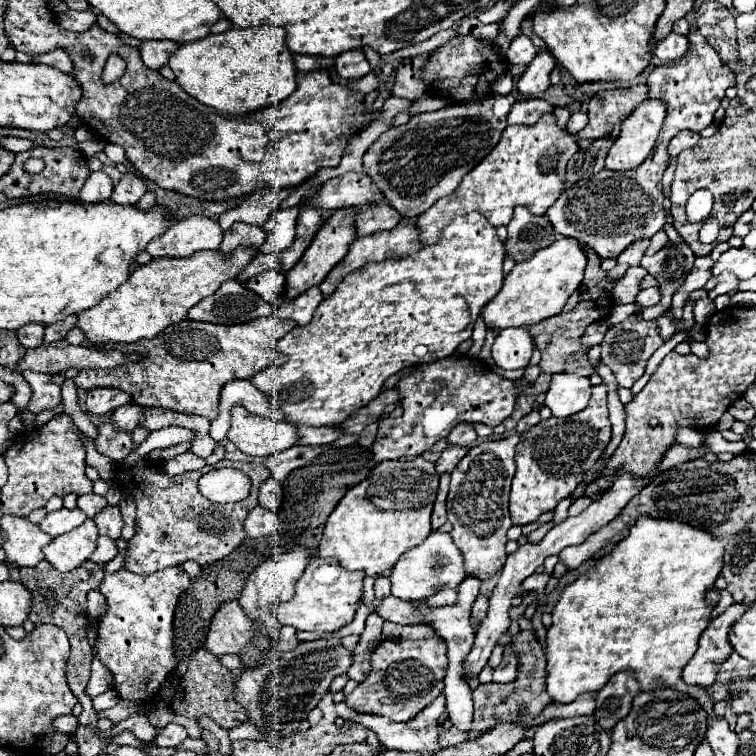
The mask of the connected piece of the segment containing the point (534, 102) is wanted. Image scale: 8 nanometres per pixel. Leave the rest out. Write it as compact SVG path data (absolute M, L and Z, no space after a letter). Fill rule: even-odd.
M520 99L508 113L508 125L534 125L544 113L552 113L554 107L544 99Z

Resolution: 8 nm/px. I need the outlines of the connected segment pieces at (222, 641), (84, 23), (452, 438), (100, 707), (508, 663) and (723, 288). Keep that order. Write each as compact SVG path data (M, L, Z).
M234 599L214 613L206 637L206 649L218 657L226 653L240 653L256 635L258 631L254 621Z
M66 11L64 15L60 15L60 25L68 31L76 31L82 33L86 31L92 23L96 23L96 15L94 11Z
M460 423L448 433L446 441L448 441L448 445L466 445L468 447L476 441L476 437L478 437L476 431L468 423Z
M108 689L108 691L104 691L102 695L94 697L94 707L96 707L96 711L106 711L106 709L114 707L118 701L120 701L118 691L116 691L116 689Z
M508 645L508 649L506 649L506 659L494 669L494 681L496 681L496 683L510 683L510 681L514 681L514 679L516 679L516 667L518 667L518 663L516 663L514 651L512 651L510 645Z
M722 273L722 277L718 277L718 285L710 291L710 297L714 299L714 297L720 295L720 293L732 295L734 289L736 289L736 285L738 285L738 279L736 279L732 273Z

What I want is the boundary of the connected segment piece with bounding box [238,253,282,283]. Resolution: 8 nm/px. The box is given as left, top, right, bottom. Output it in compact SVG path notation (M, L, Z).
M258 253L258 255L248 263L248 267L240 273L238 281L244 283L246 279L256 277L256 275L260 275L262 271L268 271L268 269L276 269L276 271L280 271L280 269L282 269L280 259L278 259L276 255L264 255L264 253Z

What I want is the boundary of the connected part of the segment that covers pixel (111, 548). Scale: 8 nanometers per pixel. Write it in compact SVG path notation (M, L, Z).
M99 536L97 540L96 551L92 553L92 561L98 563L98 565L104 565L108 561L112 561L118 553L118 547L116 547L116 541L110 539L110 537Z

